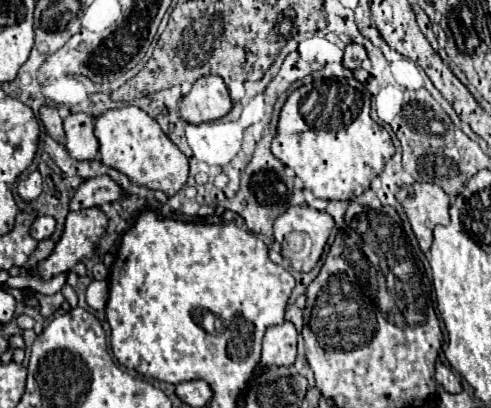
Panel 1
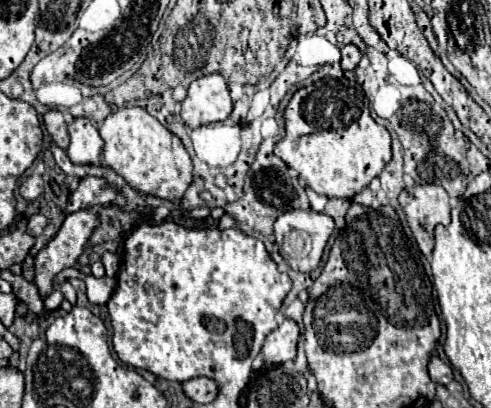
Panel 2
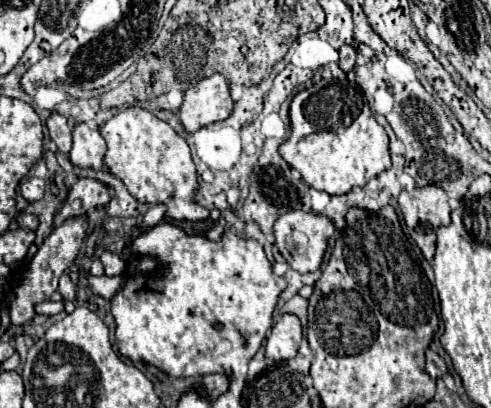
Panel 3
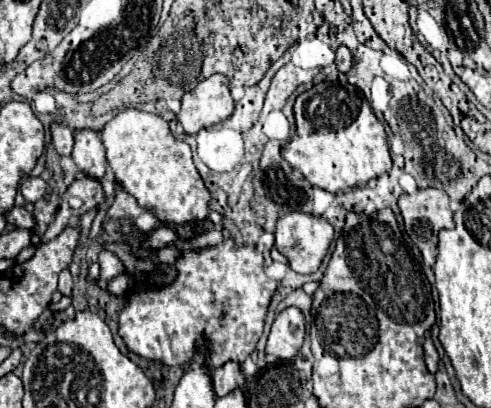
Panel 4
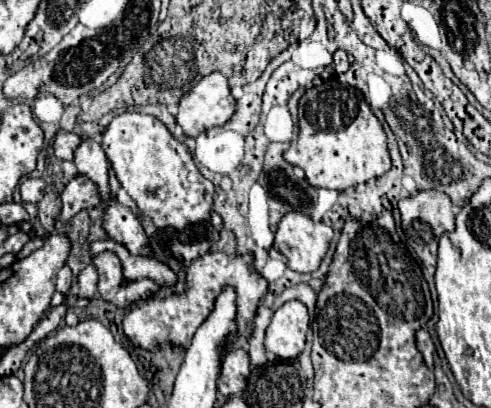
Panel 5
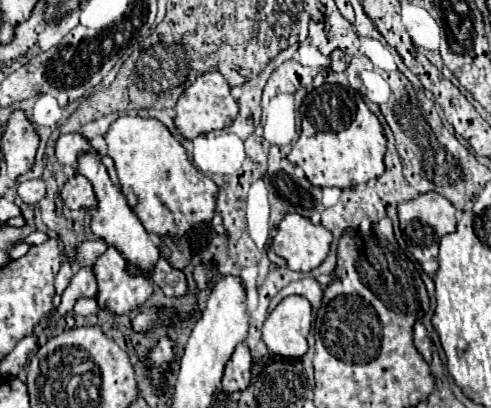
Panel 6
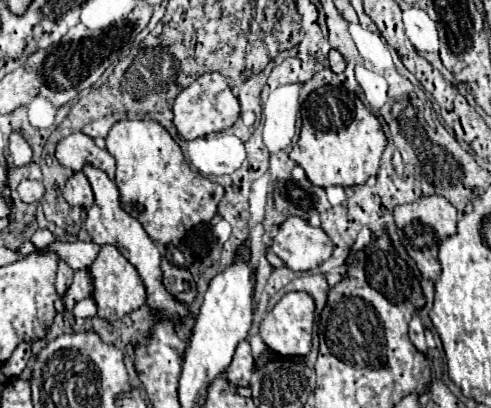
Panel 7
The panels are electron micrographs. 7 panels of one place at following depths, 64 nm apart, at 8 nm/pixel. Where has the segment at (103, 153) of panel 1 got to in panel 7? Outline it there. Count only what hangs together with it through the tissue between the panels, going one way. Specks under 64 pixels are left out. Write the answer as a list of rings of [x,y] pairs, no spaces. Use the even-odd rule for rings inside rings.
[[[122,120],[116,122],[106,136],[106,150],[116,158],[116,186],[120,190],[122,208],[128,214],[138,214],[154,242],[162,246],[176,246],[184,232],[200,224],[210,222],[216,216],[218,202],[224,196],[224,188],[202,178],[194,172],[172,140],[168,130],[154,120]]]

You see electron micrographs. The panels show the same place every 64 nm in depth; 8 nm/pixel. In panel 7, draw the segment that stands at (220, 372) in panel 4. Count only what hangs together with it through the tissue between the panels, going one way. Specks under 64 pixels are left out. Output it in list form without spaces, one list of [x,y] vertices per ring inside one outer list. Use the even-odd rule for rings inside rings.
[[[242,340],[238,344],[234,360],[232,360],[230,368],[228,368],[228,380],[234,386],[248,386],[250,376],[252,376],[252,368],[254,368],[254,358],[252,358],[250,344],[246,340]]]

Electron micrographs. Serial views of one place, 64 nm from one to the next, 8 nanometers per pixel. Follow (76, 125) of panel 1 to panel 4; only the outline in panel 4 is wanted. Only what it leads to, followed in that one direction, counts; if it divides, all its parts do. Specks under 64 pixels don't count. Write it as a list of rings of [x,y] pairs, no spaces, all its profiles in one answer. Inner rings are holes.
[[[80,130],[74,134],[74,138],[76,142],[74,142],[72,158],[76,166],[90,178],[102,180],[106,176],[108,162],[104,156],[104,144],[98,138],[98,134],[92,130]]]

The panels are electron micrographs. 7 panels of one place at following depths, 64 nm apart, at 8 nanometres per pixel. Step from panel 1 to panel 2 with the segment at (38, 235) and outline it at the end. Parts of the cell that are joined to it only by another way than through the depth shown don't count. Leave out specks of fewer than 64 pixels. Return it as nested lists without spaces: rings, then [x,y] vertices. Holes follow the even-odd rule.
[[[32,214],[32,216],[28,216],[26,232],[32,234],[32,236],[38,236],[38,234],[44,230],[46,224],[48,224],[48,218],[46,218],[46,216],[42,216],[42,214]]]

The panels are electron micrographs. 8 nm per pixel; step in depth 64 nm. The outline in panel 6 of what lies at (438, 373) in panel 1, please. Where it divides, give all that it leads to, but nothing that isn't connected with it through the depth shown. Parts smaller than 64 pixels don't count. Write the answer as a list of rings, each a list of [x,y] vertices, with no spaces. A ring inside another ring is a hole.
[[[416,322],[416,324],[414,324],[412,336],[414,336],[414,346],[416,346],[416,350],[424,356],[426,362],[430,362],[430,338],[428,338],[428,332],[426,332],[426,328],[422,326],[422,322]]]

